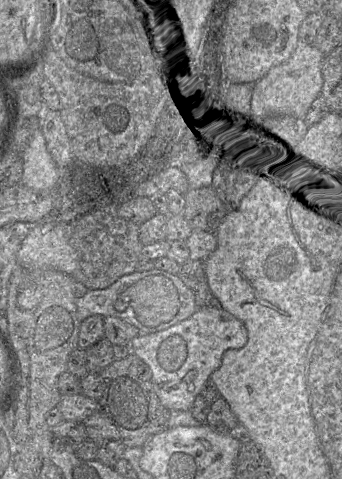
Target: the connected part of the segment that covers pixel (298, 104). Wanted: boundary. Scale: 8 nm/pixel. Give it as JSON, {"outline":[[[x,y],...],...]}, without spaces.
{"outline":[[[298,39],[298,45],[290,58],[271,68],[263,78],[253,84],[247,105],[247,117],[283,114],[304,119],[313,101],[321,94],[324,57],[325,55],[314,45],[300,43]]]}

